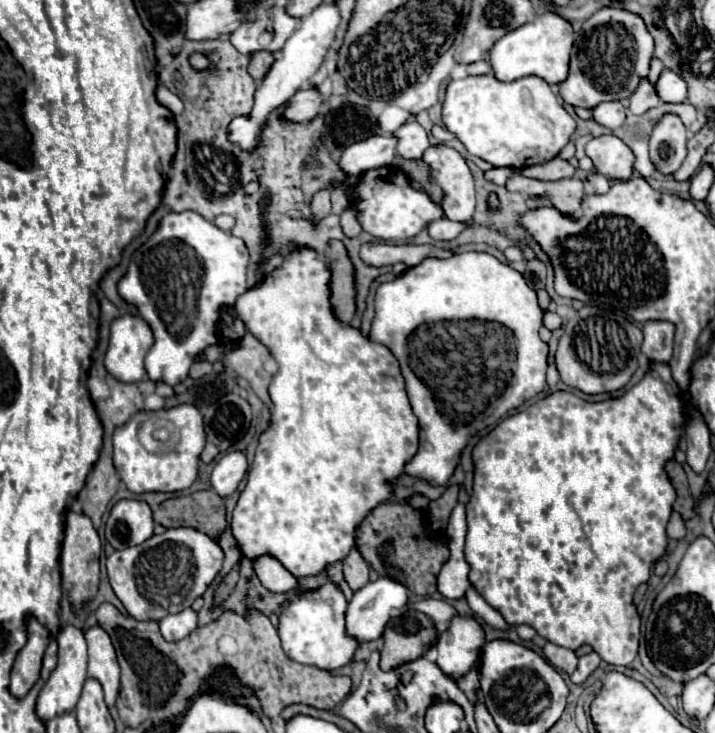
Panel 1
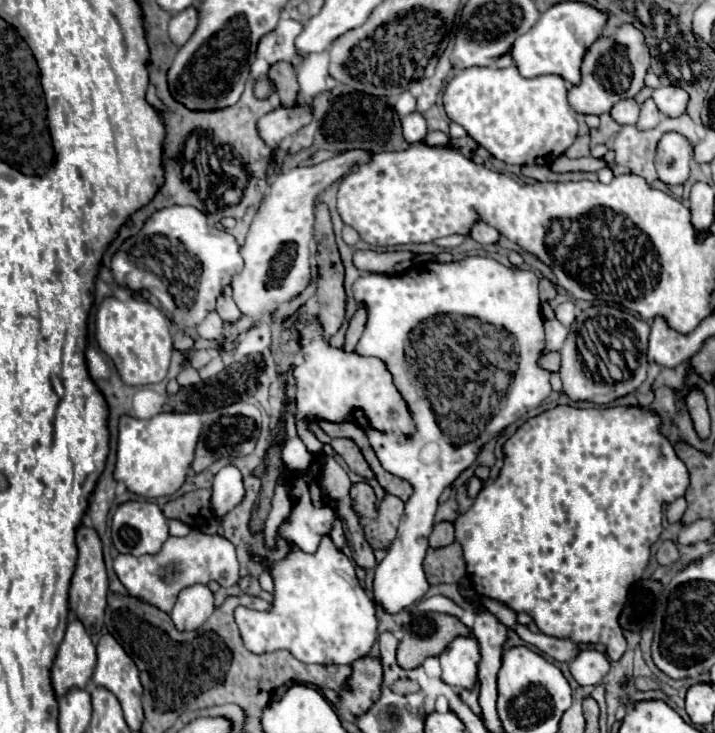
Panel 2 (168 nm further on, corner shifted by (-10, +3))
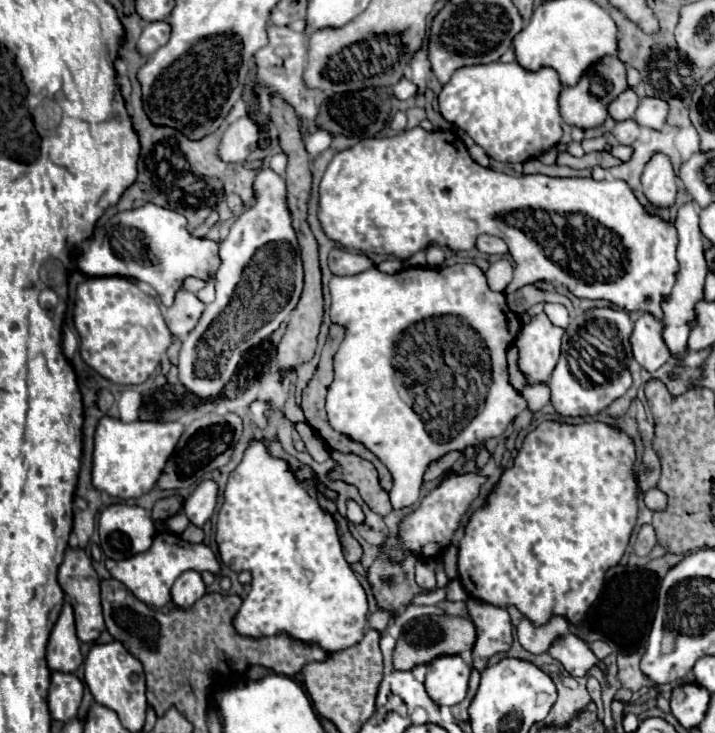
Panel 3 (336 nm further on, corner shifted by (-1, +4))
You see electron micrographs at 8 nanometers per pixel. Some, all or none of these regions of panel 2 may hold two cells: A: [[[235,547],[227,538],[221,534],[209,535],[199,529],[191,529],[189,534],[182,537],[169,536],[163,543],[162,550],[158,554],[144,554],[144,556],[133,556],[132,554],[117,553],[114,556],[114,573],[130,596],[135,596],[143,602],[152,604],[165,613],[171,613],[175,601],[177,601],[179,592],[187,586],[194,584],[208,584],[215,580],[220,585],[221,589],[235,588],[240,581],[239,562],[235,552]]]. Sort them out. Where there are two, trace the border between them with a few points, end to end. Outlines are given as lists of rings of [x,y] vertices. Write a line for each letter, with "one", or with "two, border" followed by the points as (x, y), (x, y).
A: one

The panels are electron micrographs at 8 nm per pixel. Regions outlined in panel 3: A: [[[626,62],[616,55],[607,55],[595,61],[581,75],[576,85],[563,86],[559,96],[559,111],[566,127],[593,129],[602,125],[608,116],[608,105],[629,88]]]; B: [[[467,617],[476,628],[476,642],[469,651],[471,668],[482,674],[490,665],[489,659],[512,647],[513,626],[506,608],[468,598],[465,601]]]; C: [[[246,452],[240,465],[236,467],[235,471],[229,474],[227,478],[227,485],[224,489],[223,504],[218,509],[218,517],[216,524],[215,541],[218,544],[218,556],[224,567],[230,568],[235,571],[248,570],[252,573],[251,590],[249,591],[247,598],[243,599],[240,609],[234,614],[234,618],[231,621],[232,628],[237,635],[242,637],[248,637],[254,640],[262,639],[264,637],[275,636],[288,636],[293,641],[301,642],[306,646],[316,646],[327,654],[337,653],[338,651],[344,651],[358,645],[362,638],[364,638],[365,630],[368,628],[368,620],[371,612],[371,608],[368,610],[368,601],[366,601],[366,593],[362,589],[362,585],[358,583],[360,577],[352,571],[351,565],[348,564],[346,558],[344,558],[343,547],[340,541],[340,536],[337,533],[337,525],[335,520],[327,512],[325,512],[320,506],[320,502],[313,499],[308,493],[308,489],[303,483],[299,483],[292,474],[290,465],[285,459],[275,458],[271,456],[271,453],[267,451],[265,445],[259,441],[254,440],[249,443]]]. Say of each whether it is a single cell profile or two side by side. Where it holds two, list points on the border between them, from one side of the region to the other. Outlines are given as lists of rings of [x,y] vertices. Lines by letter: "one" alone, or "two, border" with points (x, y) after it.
A: one
B: one
C: one

